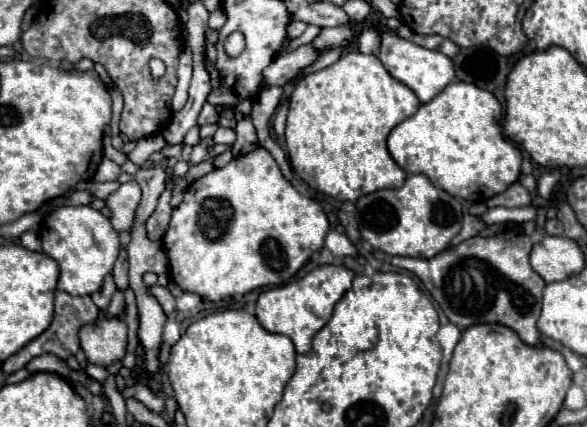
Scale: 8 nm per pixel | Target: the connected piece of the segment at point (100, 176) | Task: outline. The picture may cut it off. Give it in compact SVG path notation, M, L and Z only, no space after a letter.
M103 159L99 163L97 173L93 175L93 181L115 181L119 177L119 173L121 173L121 169L117 163L113 163L111 159Z

